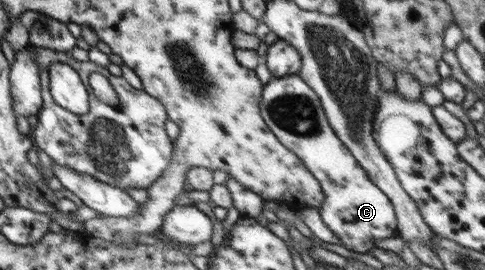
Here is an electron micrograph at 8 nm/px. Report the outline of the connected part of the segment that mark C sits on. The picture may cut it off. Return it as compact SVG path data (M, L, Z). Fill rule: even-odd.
M294 74L272 78L262 90L262 119L275 137L299 157L322 187L325 199L319 213L325 225L347 248L359 253L377 247L373 239L396 237L399 234L398 220L391 200L371 182L355 156L337 137L324 113L321 99L313 89Z

